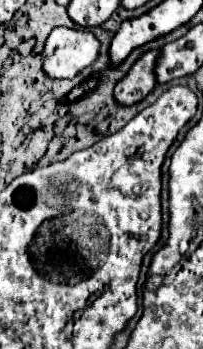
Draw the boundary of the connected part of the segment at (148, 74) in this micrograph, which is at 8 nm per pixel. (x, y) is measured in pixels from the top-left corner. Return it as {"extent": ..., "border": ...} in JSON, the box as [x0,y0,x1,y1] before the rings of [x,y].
{"extent":[115,49,161,105],"border":[[[151,49],[143,53],[129,69],[129,73],[117,83],[115,99],[121,105],[133,105],[153,91],[153,87],[157,85],[155,63],[159,57],[161,57],[161,49]]]}

